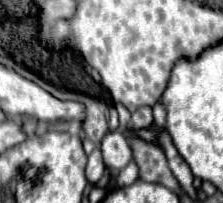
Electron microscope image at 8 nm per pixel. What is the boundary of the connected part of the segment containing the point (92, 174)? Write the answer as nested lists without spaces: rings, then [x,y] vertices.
[[[99,146],[91,152],[91,156],[88,156],[85,173],[87,180],[89,180],[91,184],[95,184],[95,182],[103,176],[103,160],[101,160],[101,150],[99,150]]]

